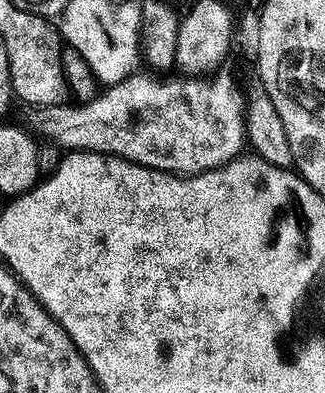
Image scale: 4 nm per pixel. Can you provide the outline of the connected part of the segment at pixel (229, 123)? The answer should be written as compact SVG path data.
M138 69L123 81L106 86L105 95L103 91L92 99L74 102L74 107L54 105L48 108L48 138L66 152L94 151L106 157L126 159L178 177L214 171L217 167L232 163L244 152L241 150L246 150L247 147L247 95L241 92L241 87L233 80L232 73L223 70L225 69L214 70L208 77L186 77L181 73L171 75L173 73L154 73L149 69Z

